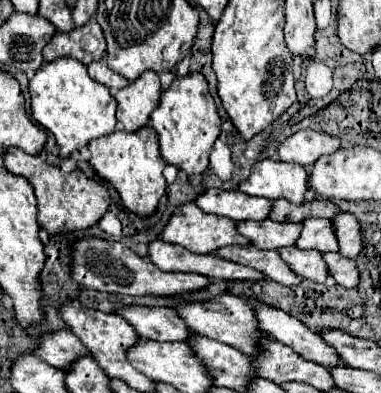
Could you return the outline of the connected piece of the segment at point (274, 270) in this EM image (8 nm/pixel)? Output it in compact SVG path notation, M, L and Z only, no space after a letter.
M249 244L249 246L225 246L225 248L217 250L215 254L225 260L255 268L255 270L263 272L267 278L271 278L283 286L295 286L295 284L301 284L301 280L303 280L295 272L291 272L291 268L283 262L283 258L275 250L259 250Z

